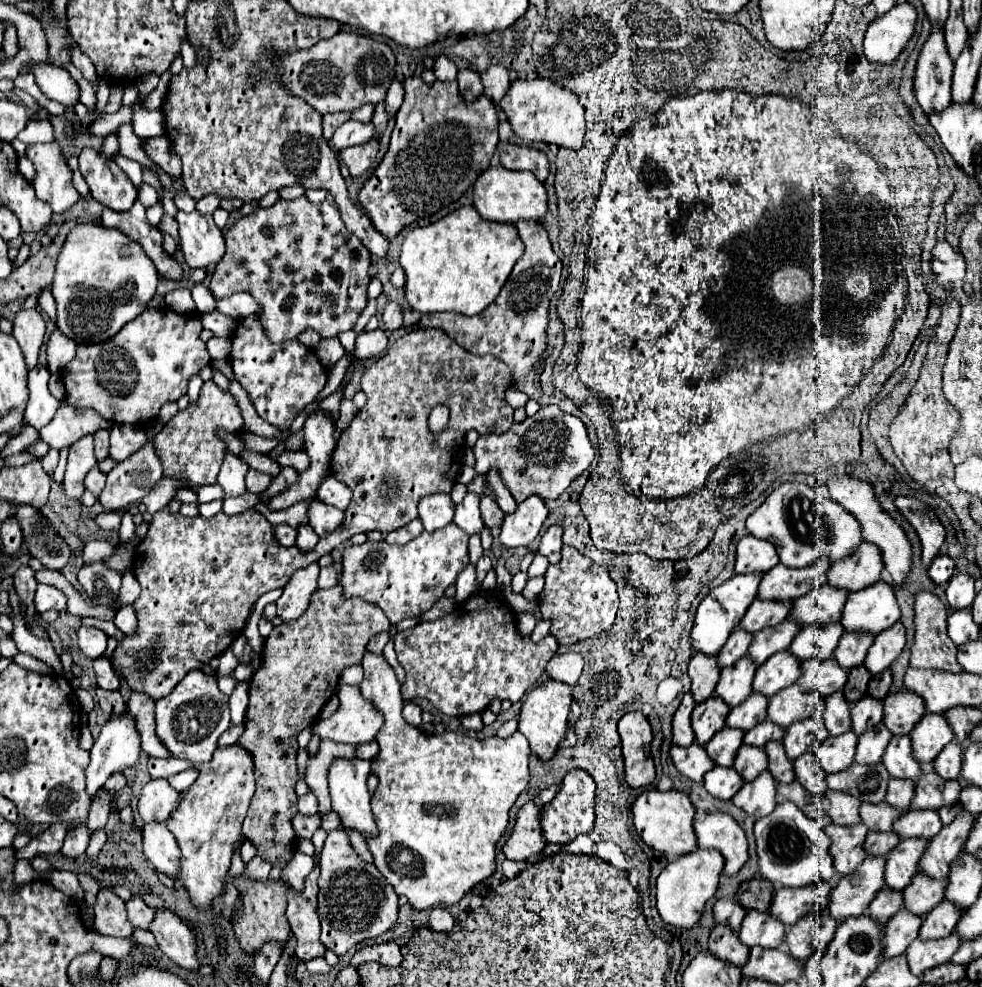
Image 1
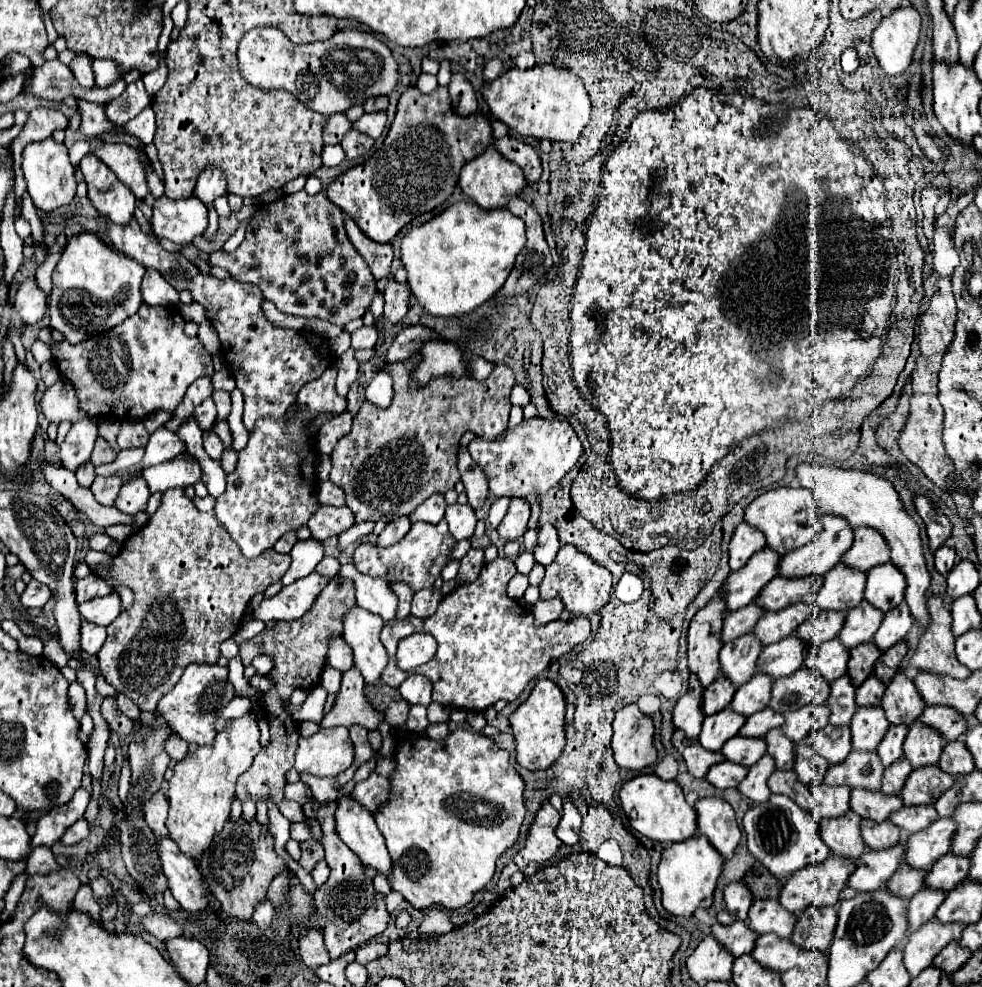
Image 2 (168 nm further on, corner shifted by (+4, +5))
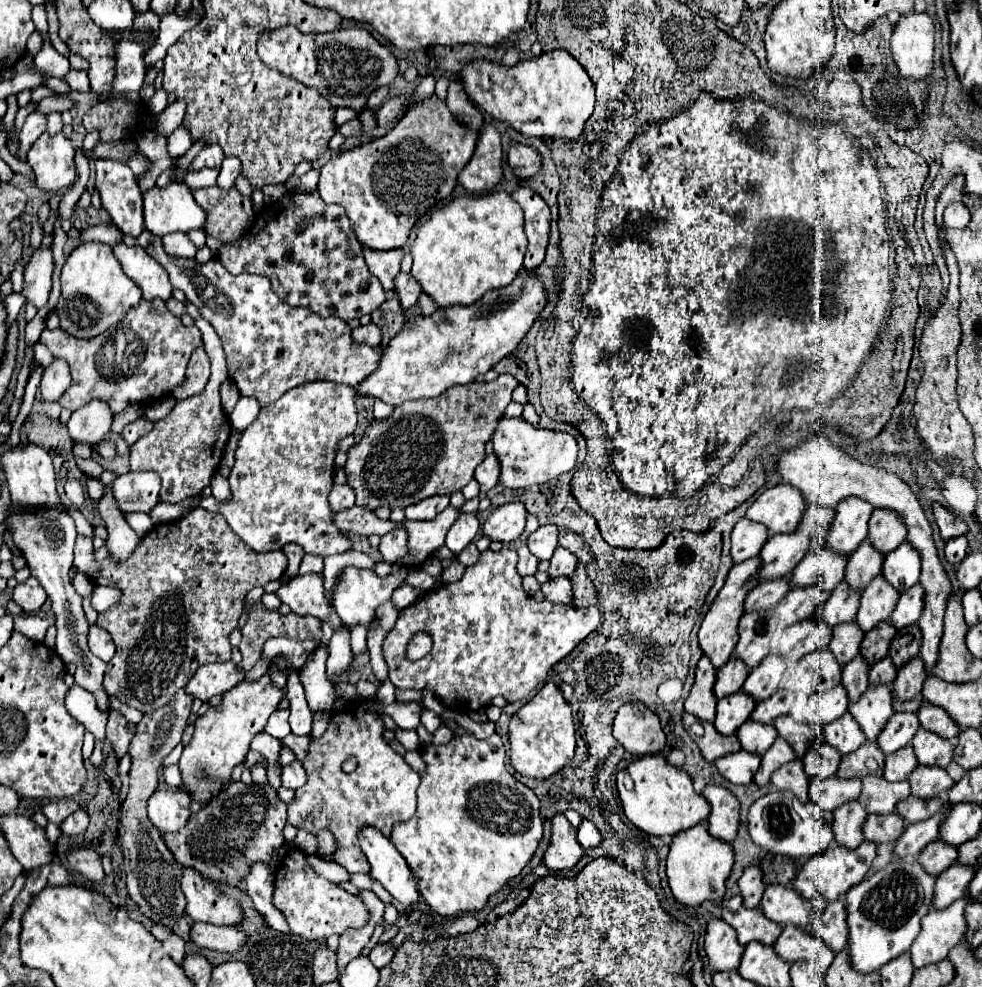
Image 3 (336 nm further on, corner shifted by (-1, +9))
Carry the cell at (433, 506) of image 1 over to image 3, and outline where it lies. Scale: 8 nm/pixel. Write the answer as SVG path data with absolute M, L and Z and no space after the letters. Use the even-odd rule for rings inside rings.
M431 496L419 504L405 508L407 520L433 520L441 510L449 506L449 496Z

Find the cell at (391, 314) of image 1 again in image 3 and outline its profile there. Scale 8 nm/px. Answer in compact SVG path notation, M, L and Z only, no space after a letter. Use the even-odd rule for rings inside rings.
M397 274L395 276L395 292L399 296L399 302L401 302L401 308L403 310L409 310L411 306L415 306L419 294L421 294L421 286L419 282L411 276L411 274Z

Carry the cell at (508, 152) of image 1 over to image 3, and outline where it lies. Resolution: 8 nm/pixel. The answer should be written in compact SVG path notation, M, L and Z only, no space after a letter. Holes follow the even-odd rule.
M513 142L507 152L507 164L513 168L515 176L531 178L541 170L541 156L533 146Z

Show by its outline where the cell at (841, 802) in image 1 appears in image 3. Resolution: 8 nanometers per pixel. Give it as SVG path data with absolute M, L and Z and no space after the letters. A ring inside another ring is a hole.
M831 776L825 780L813 778L813 782L811 782L811 798L823 810L835 810L841 804L853 802L859 798L859 792L861 792L861 780L859 778L843 780L843 778Z

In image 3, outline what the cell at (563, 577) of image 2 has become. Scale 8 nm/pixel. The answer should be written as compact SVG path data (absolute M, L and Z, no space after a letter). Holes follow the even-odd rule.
M557 546L553 558L551 558L551 566L549 566L549 578L559 578L559 576L567 576L571 578L573 572L577 570L577 556L573 552L569 552L563 546Z

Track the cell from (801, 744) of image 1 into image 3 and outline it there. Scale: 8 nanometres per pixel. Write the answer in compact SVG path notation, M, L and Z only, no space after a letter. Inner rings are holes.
M835 686L829 692L817 692L809 698L805 708L805 722L811 726L825 726L847 712L847 692L843 686Z

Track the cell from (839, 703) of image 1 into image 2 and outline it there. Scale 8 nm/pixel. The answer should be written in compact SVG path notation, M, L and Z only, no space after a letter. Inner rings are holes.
M848 674L834 680L830 686L832 686L832 692L828 698L828 706L832 710L830 724L848 726L850 718L856 710L856 688L854 688L852 680L848 678Z

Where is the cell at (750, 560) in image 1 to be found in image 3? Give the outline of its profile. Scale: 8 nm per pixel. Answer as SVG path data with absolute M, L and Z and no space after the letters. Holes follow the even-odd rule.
M741 518L735 524L733 534L731 534L731 558L733 558L733 562L737 564L743 560L755 558L761 552L767 538L769 538L769 532L763 524Z

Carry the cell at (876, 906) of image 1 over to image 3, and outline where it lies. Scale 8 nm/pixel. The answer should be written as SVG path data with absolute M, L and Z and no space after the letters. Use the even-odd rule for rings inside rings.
M939 840L927 844L921 850L919 858L917 858L917 862L921 862L923 870L927 870L927 874L931 874L931 876L939 876L955 860L957 860L957 848L955 846L947 846L943 842L939 842Z

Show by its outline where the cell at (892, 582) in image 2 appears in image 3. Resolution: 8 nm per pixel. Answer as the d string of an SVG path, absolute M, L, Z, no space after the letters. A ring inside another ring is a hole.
M903 542L897 550L885 556L883 562L883 578L895 586L895 590L909 590L919 582L919 570L921 570L921 560L919 554Z

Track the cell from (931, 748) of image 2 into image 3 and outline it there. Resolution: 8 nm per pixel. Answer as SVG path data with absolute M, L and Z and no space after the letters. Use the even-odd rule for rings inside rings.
M919 728L911 742L913 742L915 756L917 756L919 764L931 764L931 766L947 768L947 764L953 760L951 742L941 738L939 734L931 734L929 730Z

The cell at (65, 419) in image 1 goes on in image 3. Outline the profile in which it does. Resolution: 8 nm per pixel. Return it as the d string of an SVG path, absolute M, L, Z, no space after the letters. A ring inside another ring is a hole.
M55 358L51 366L45 368L41 378L41 394L45 402L59 402L67 388L71 386L71 374L65 360Z

